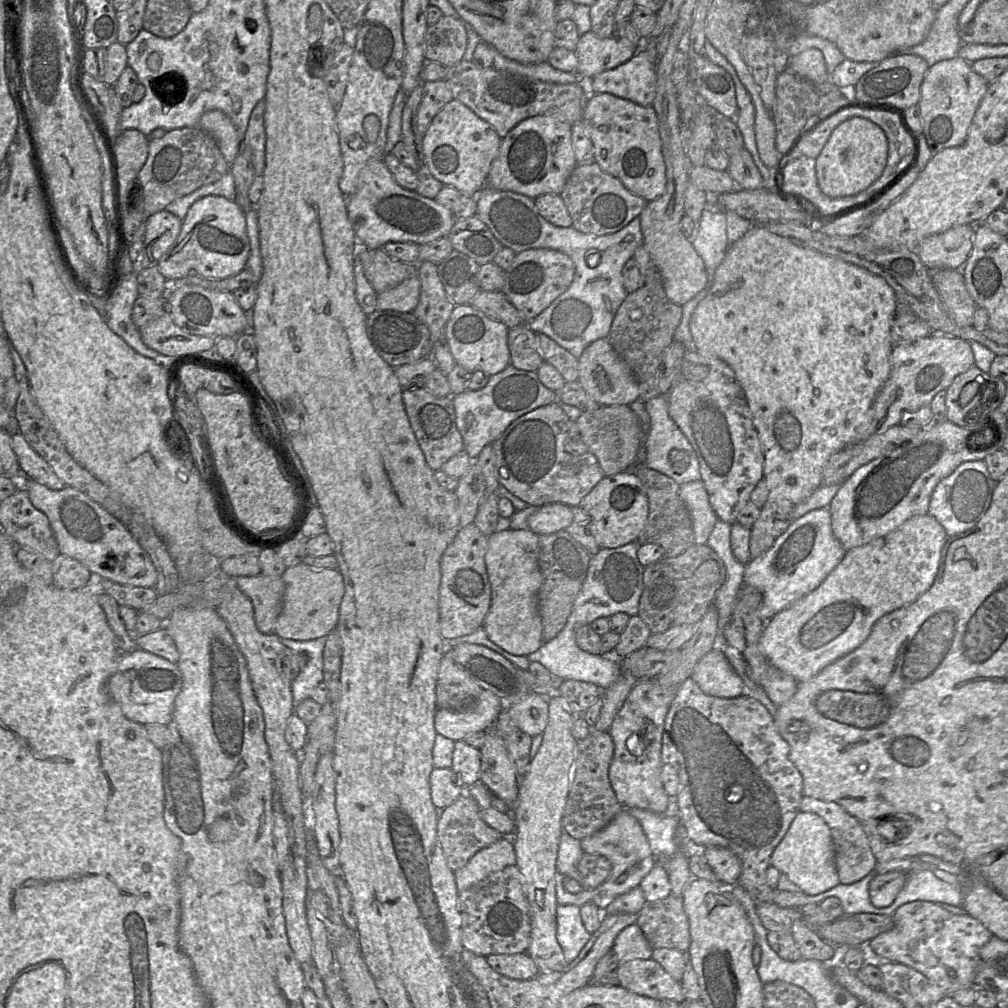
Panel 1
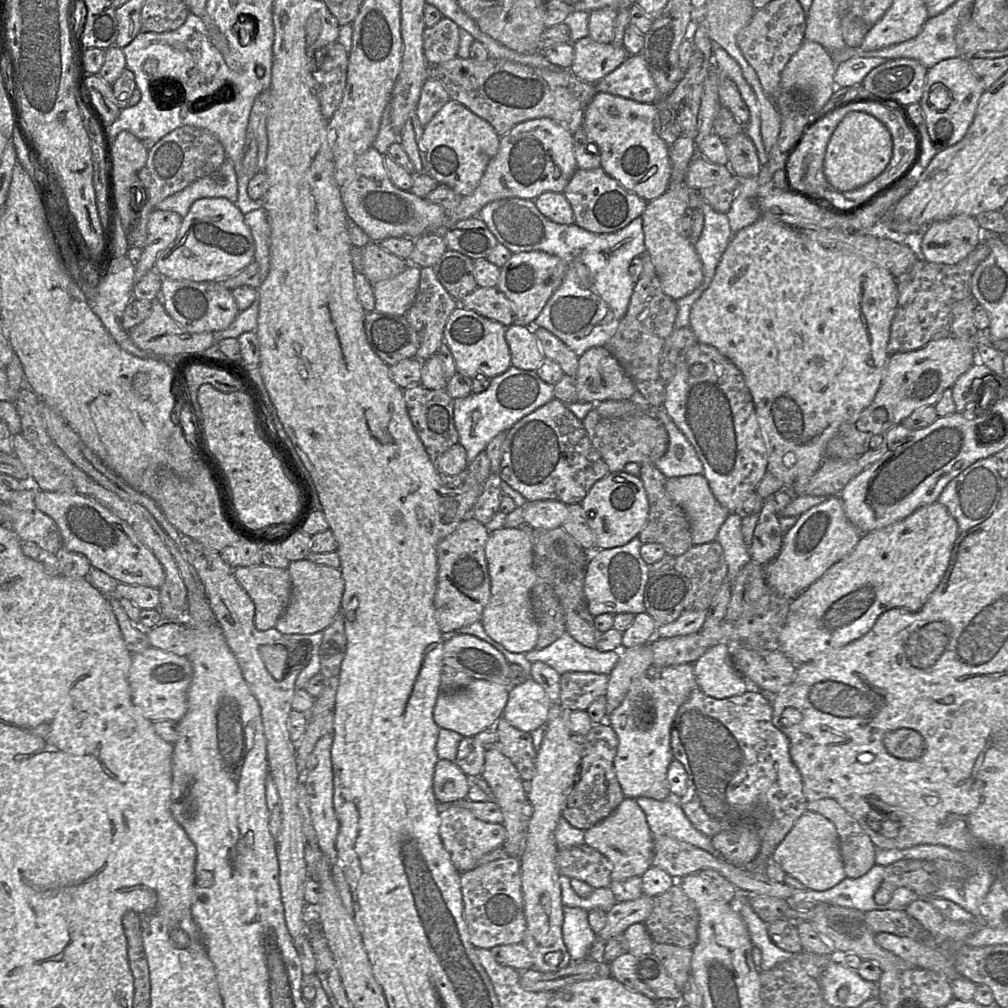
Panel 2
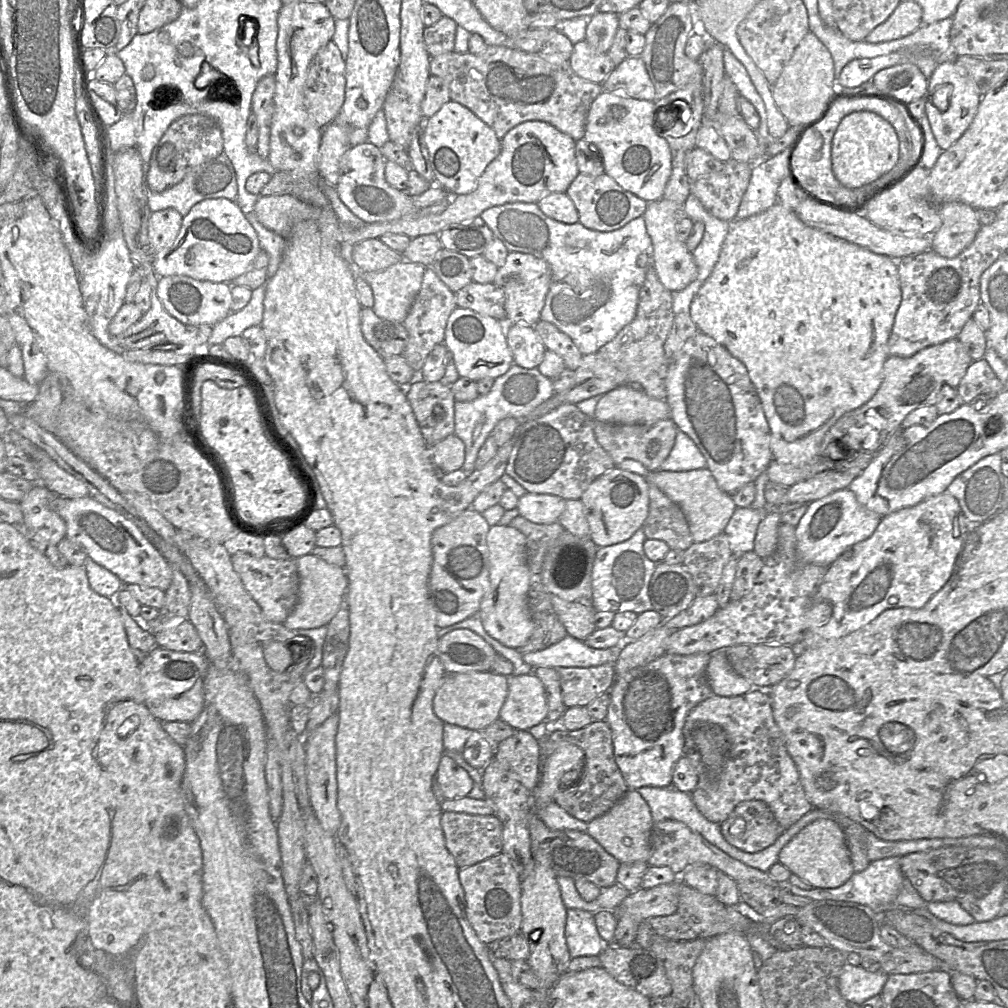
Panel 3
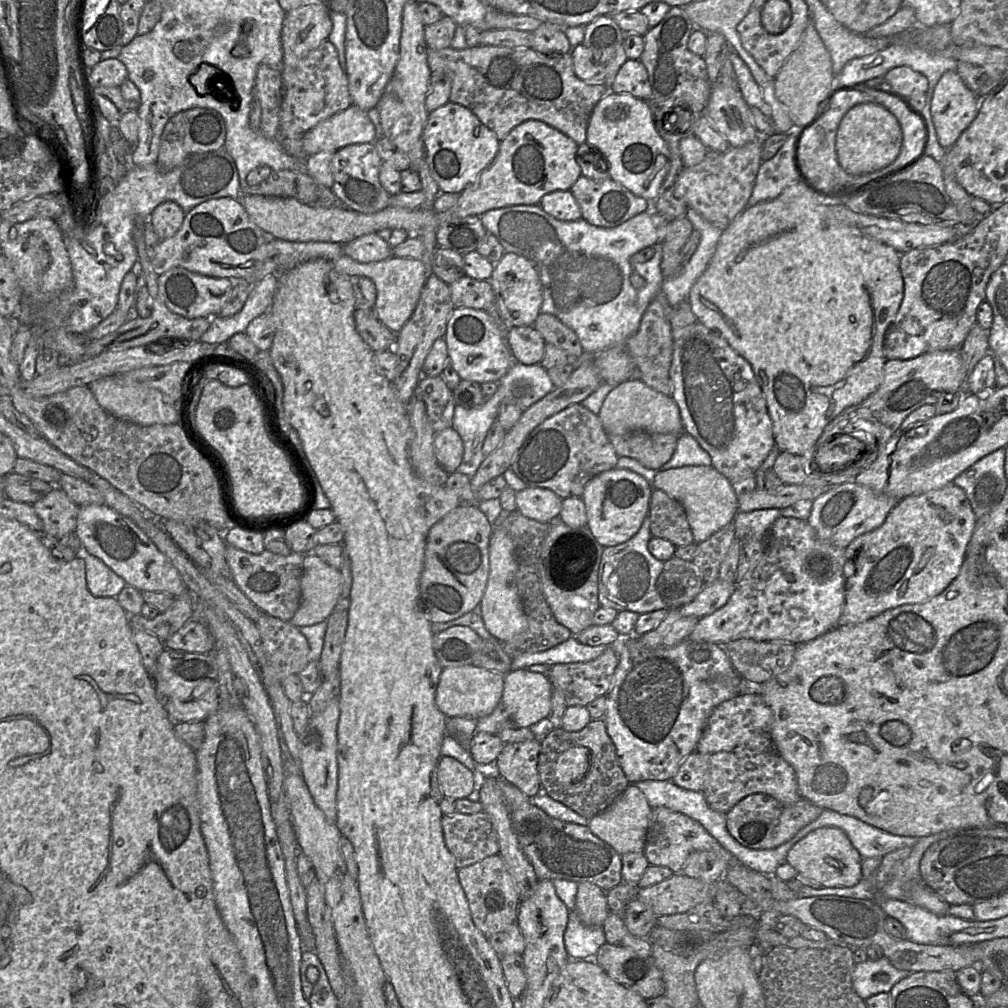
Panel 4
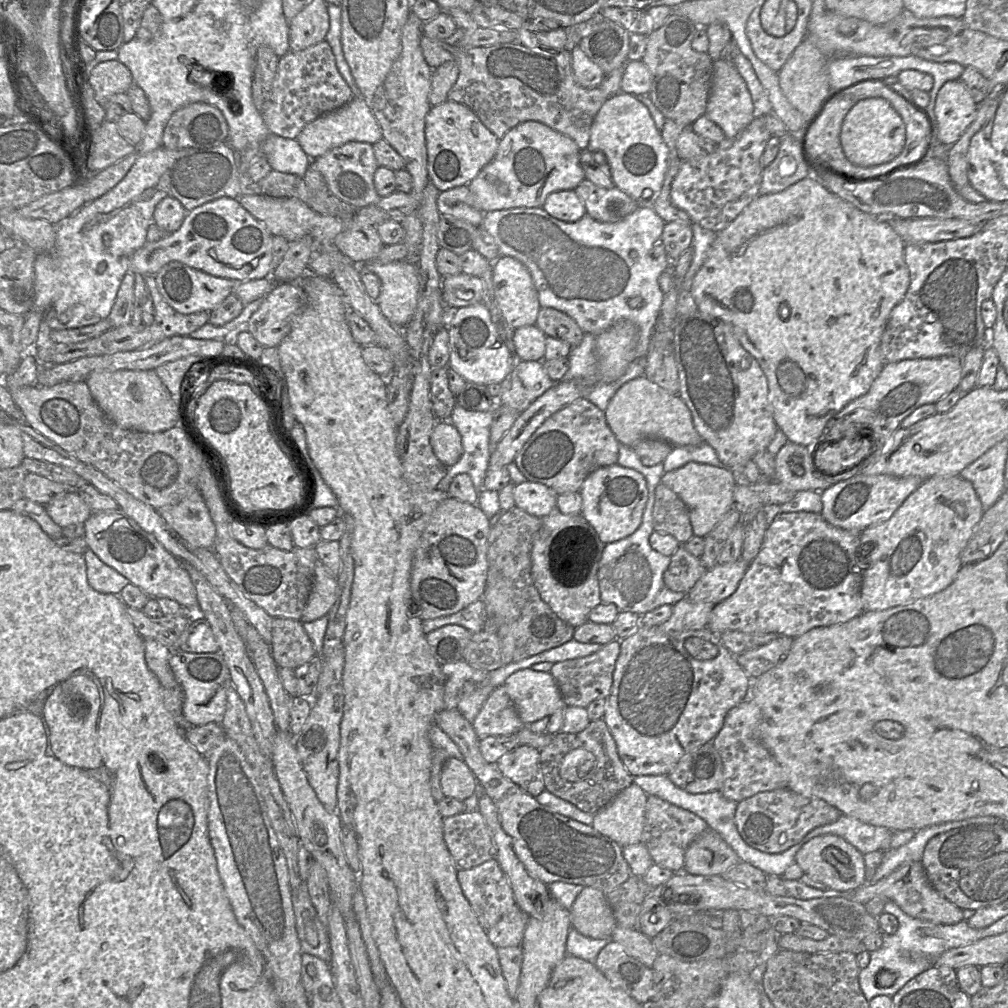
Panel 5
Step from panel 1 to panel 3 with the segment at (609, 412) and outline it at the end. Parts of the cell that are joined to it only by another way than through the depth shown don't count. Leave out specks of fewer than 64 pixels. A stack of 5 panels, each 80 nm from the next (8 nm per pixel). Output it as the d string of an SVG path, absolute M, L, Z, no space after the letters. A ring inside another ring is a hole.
M671 419L634 425L611 424L594 420L593 430L596 441L612 458L615 466L624 460L631 459L641 463L649 472L655 472L670 454L678 428Z

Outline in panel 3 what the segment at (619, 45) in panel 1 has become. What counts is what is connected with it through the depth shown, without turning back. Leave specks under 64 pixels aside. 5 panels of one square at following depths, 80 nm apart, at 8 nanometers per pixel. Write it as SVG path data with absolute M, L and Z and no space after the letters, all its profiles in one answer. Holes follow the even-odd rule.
M586 40L573 45L569 64L581 78L601 84L616 67L608 53L596 51Z

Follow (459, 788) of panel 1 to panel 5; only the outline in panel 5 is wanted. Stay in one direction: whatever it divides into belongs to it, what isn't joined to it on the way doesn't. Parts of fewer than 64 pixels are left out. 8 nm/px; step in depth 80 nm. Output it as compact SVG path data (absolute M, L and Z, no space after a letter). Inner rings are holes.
M449 757L441 769L440 785L444 796L464 801L475 793L475 775L463 759Z

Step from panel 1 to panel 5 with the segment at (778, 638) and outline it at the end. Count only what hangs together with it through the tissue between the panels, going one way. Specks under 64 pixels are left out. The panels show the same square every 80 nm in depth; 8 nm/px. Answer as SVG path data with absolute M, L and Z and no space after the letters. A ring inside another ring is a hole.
M960 475L934 476L923 481L889 519L864 529L859 534L859 561L864 569L861 598L865 611L906 605L948 587L962 567L961 553L972 537L984 510L971 482Z

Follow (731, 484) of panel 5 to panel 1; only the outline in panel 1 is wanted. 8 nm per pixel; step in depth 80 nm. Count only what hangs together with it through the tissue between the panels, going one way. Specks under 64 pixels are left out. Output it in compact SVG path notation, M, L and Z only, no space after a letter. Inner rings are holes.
M697 480L679 487L680 497L690 513L694 543L704 545L719 520L711 507L705 486L701 480Z

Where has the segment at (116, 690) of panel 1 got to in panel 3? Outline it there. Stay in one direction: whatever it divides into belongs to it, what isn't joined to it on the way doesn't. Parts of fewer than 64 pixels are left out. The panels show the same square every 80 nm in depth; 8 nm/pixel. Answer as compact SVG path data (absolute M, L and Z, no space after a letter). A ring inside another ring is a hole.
M156 647L139 663L145 704L161 722L193 722L204 706L203 679L210 665L203 652L178 652Z

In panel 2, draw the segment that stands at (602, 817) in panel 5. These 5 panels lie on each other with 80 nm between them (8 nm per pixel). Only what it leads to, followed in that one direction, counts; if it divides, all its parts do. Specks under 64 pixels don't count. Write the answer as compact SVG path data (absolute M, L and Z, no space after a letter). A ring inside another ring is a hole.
M625 797L606 819L585 831L584 844L602 853L612 864L611 881L642 876L653 861L653 835L645 813L632 798Z

